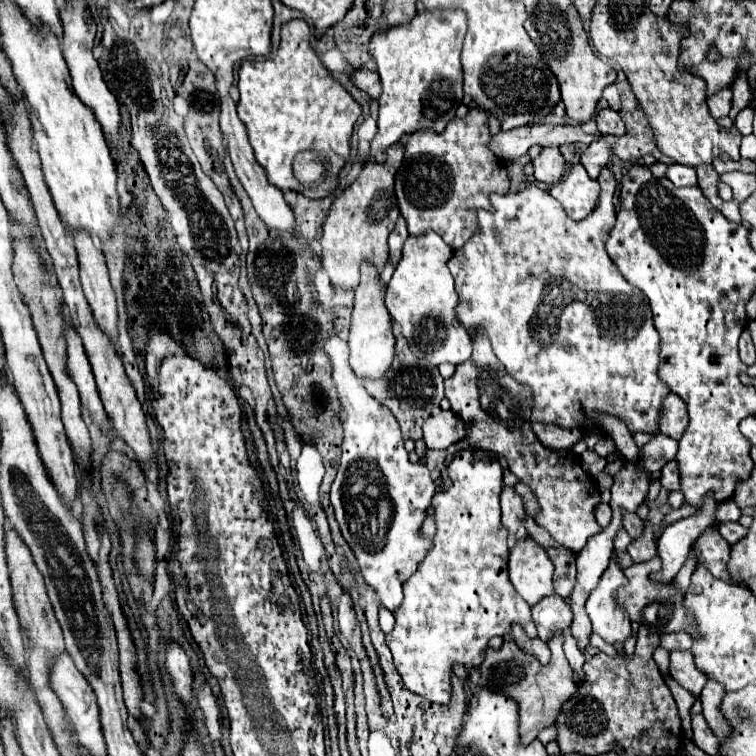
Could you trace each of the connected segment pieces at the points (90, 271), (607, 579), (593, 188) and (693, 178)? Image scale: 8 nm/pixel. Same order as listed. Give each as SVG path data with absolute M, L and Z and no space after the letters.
M71 231L79 255L81 269L81 285L85 297L93 309L95 321L103 329L103 333L117 343L117 307L115 293L109 283L109 273L105 265L105 257L99 247L95 247L93 239L87 231Z
M615 551L607 571L601 575L599 585L593 589L585 603L587 615L593 623L593 633L599 633L607 643L625 641L631 635L631 621L627 619L627 611L615 603L615 591L623 583L627 583L627 577L617 563Z
M581 163L573 165L567 175L551 187L551 195L565 207L571 219L585 219L599 199L599 183L589 179Z
M669 165L667 169L667 179L673 181L675 185L679 187L689 187L689 185L697 185L697 175L695 175L695 169L693 167L687 167L687 165Z

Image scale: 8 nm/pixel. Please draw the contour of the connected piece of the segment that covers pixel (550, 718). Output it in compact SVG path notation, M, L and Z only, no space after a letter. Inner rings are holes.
M555 635L555 639L549 639L551 661L547 665L541 665L539 659L521 651L513 641L503 643L503 647L499 651L487 649L485 661L481 663L479 685L489 687L493 691L507 693L507 695L517 699L519 715L521 715L519 733L521 733L521 739L525 745L531 743L539 735L541 729L555 723L555 719L559 717L559 707L563 707L563 703L567 699L571 699L571 695L575 693L577 679L575 679L575 673L565 659L563 641L565 641L565 635Z

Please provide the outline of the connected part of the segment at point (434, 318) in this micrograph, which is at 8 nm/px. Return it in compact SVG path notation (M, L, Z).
M435 231L409 235L403 245L403 257L395 267L385 295L385 305L391 317L401 325L411 351L421 353L433 365L459 365L471 357L471 337L455 315L459 297L447 267L451 255L453 249Z

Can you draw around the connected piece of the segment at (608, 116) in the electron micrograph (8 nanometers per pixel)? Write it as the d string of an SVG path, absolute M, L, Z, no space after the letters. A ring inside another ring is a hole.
M609 107L607 109L601 109L595 115L595 123L597 123L597 131L601 135L615 135L615 137L619 137L625 131L625 125L623 125L619 113L613 111L613 109L609 109Z

